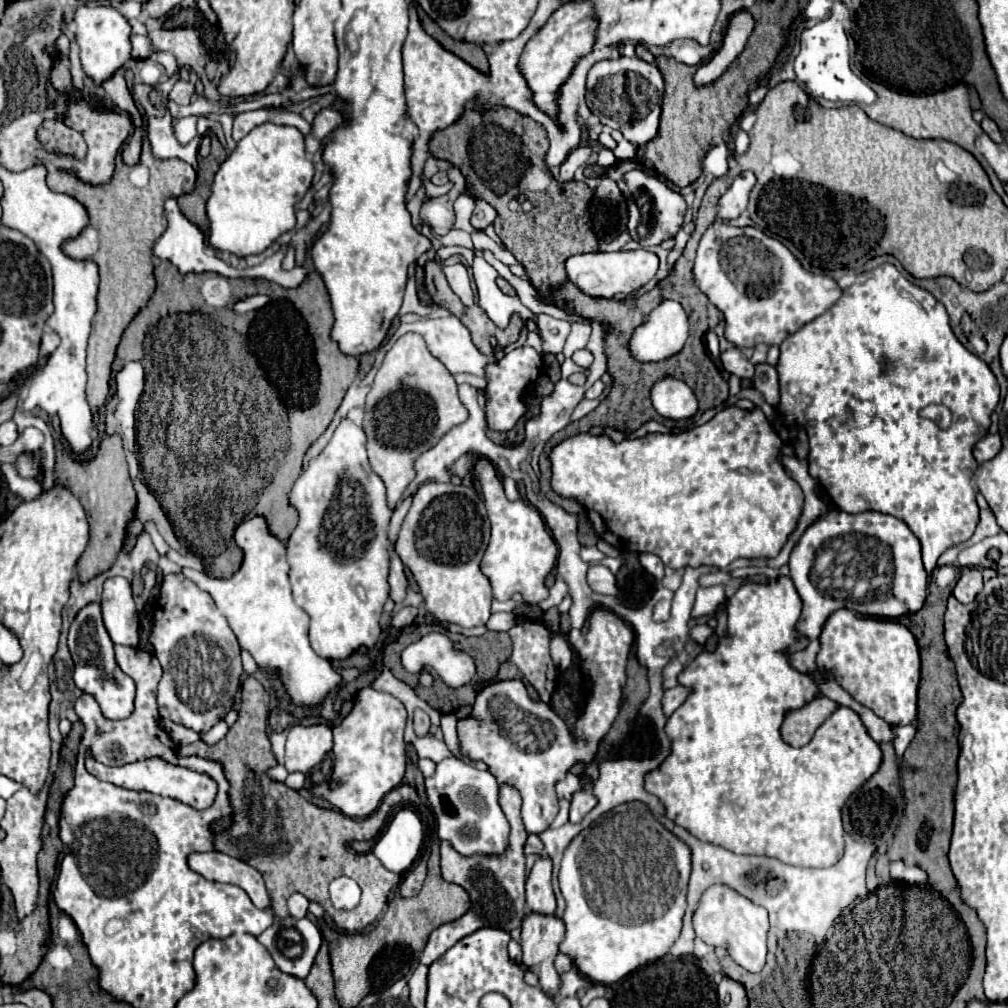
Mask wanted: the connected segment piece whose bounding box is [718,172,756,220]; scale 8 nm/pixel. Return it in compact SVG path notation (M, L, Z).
M742 172L728 188L728 192L718 200L718 216L722 220L738 218L748 206L748 194L754 184L756 184L756 176L752 172Z

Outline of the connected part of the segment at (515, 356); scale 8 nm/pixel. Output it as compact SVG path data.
M520 346L514 348L512 352L504 354L500 360L486 364L486 406L484 406L484 416L488 422L490 430L496 432L508 432L514 428L514 424L526 414L528 406L524 404L524 394L534 382L544 374L544 364L542 356L532 348L532 346Z

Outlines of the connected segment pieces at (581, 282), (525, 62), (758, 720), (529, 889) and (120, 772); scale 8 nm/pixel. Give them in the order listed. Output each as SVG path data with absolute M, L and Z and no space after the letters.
M632 250L632 252L588 252L588 254L574 254L566 260L566 274L568 280L586 296L592 298L618 298L626 296L640 286L648 284L658 270L658 256L648 250Z
M570 2L564 4L548 22L538 30L538 34L526 44L520 68L532 90L532 100L550 116L556 114L556 88L570 76L576 60L588 54L594 46L596 18L590 2Z
M778 576L772 578L766 584L758 584L758 582L744 582L740 584L740 588L736 590L734 596L730 596L728 606L726 606L726 614L728 614L728 622L726 622L726 636L720 638L718 646L714 652L700 652L680 674L678 674L678 684L684 684L690 688L688 698L684 700L684 704L668 718L666 722L666 736L670 738L670 754L668 758L654 770L650 770L644 776L644 788L646 792L654 794L666 810L666 816L670 820L674 820L678 826L686 828L690 834L694 834L698 840L708 842L708 844L716 844L722 846L734 854L762 854L762 856L772 856L778 858L786 864L796 864L796 866L830 866L832 862L838 862L838 858L844 852L844 828L842 828L842 806L844 802L850 798L852 792L856 792L878 768L882 762L882 750L880 746L870 738L870 734L866 732L866 726L860 718L858 712L854 712L848 706L838 706L830 718L826 718L826 722L822 726L818 726L818 730L814 732L812 740L802 746L802 748L792 748L790 744L786 744L782 740L780 734L780 726L784 722L784 718L788 716L788 712L802 708L804 704L810 704L814 698L818 698L822 692L818 688L818 682L814 680L812 674L804 674L798 672L796 668L792 668L790 660L788 660L788 652L786 648L794 644L794 640L798 638L798 630L796 630L796 622L800 618L802 612L802 600L794 588L794 582L788 576Z
M540 858L526 880L526 906L540 914L554 914L556 898L552 892L552 860Z
M88 750L86 752L86 770L90 774L94 774L96 778L112 782L116 786L122 786L122 788L128 788L128 790L144 790L144 792L168 796L168 798L180 800L180 802L184 802L192 808L198 808L198 810L210 808L214 804L214 798L216 798L216 792L218 792L218 786L210 776L200 774L200 772L190 770L190 768L173 766L157 757L136 760L136 762L124 764L124 766L106 766L106 764L94 760L92 752Z

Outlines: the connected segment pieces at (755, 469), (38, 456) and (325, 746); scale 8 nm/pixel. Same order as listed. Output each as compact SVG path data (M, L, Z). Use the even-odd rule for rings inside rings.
M728 406L722 408L712 420L708 420L706 424L692 428L688 432L680 432L680 434L646 434L642 438L624 438L622 442L614 442L612 438L608 438L606 434L598 434L592 436L590 432L586 434L576 434L570 436L566 440L562 440L558 446L552 448L550 452L550 460L552 460L552 490L556 494L560 494L562 498L574 498L578 500L586 512L588 518L592 522L592 528L596 530L596 534L606 540L608 544L612 544L614 548L628 550L628 552L650 552L656 554L666 566L670 568L698 568L702 564L708 566L716 566L716 568L726 568L732 560L736 558L774 558L780 548L784 546L788 534L796 528L798 516L802 512L802 490L800 486L788 478L786 470L782 468L782 464L778 462L778 454L782 448L782 440L778 438L778 434L770 428L764 412L760 408L754 410L742 410L738 406Z
M22 452L14 460L14 468L22 478L38 478L42 476L42 464L44 464L44 454L42 452Z
M294 724L288 730L286 740L286 762L284 766L290 772L310 772L318 766L324 756L332 750L332 728L324 724L302 726Z

